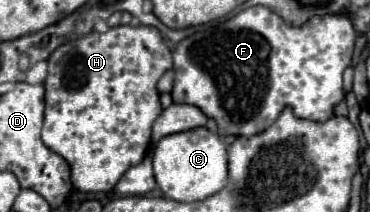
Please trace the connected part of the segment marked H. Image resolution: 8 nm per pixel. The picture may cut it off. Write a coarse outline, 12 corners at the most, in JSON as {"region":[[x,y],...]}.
{"region":[[155,27],[57,47],[43,143],[83,193],[141,163],[171,51]]}

